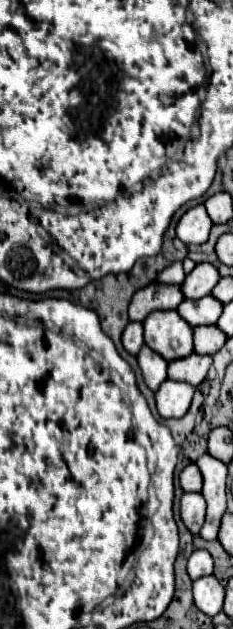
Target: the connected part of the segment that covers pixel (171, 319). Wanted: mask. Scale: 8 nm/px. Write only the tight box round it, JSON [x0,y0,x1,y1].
[144,311,194,361]

